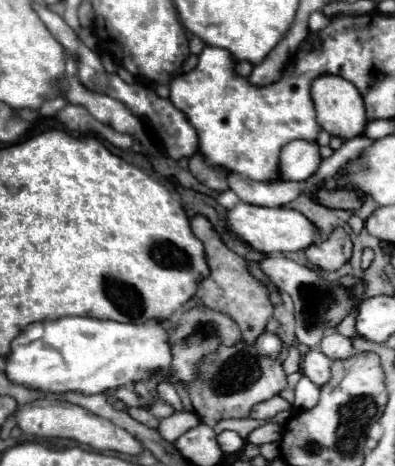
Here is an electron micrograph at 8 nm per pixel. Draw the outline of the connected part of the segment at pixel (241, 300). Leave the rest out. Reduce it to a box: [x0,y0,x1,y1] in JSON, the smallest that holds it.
[190,216,274,342]

